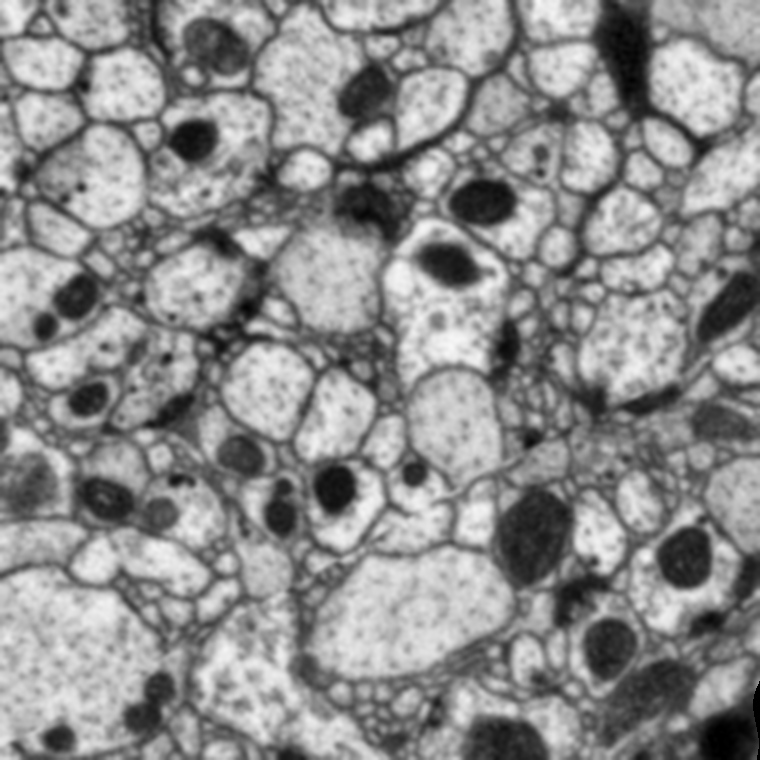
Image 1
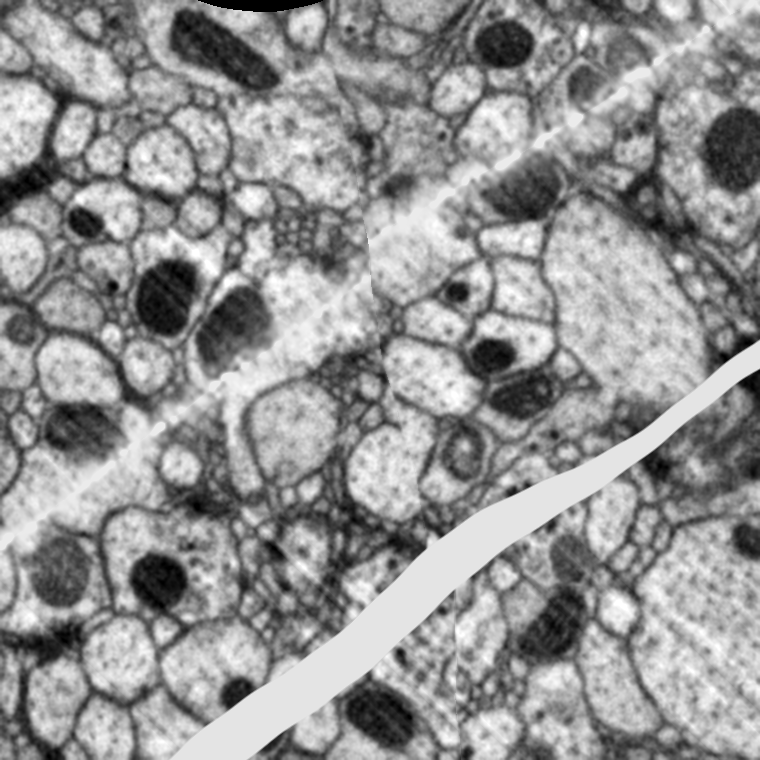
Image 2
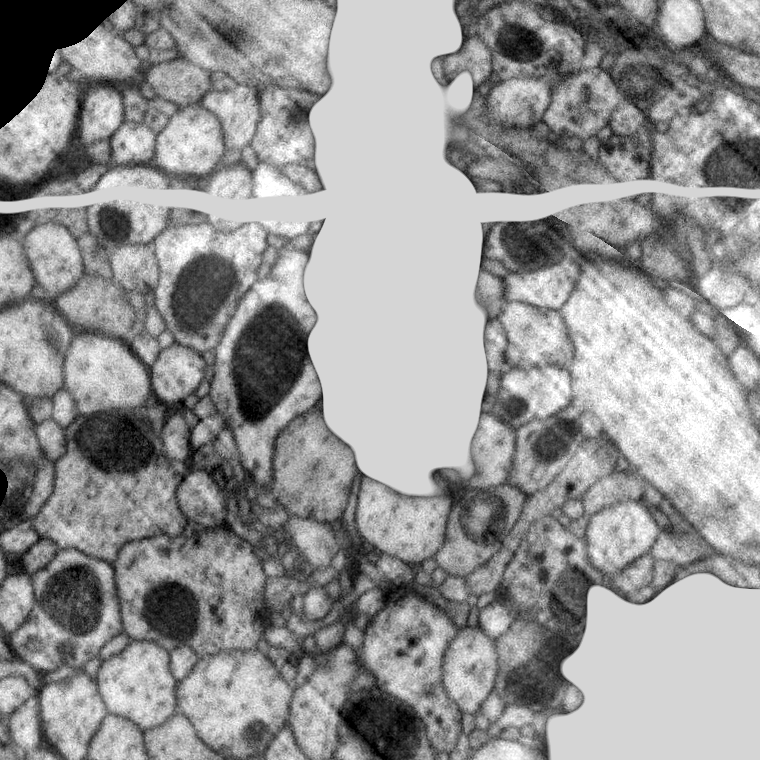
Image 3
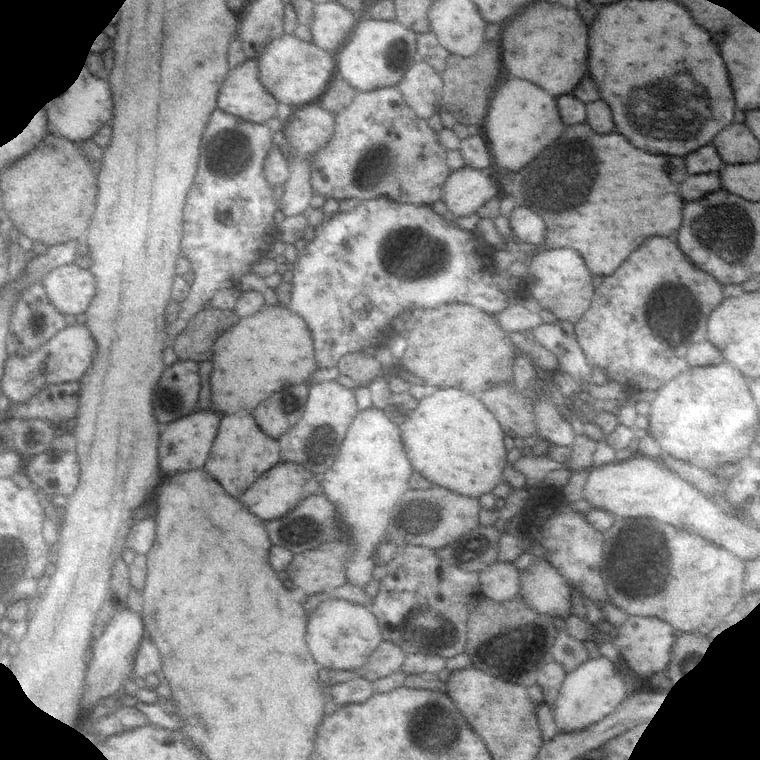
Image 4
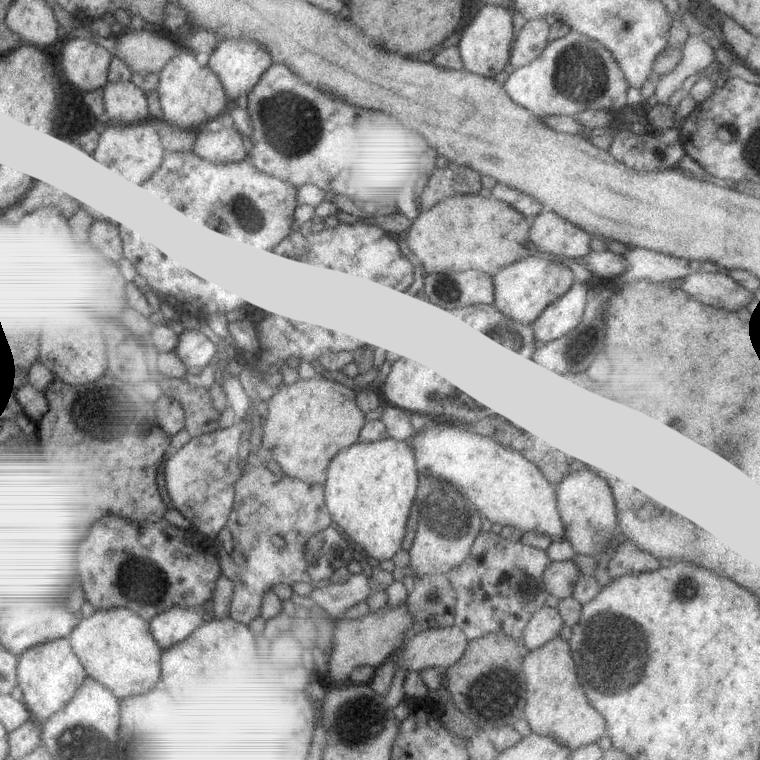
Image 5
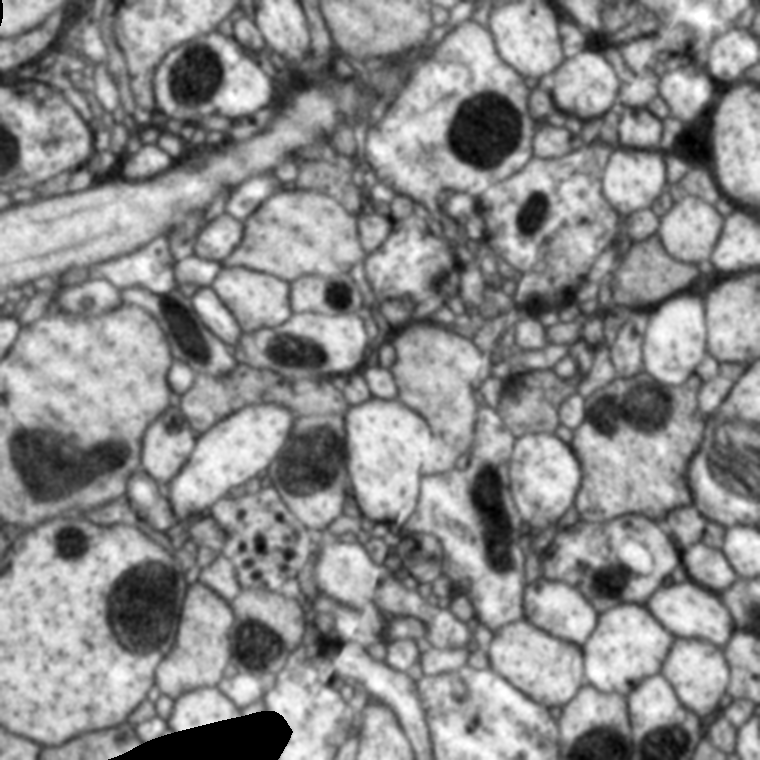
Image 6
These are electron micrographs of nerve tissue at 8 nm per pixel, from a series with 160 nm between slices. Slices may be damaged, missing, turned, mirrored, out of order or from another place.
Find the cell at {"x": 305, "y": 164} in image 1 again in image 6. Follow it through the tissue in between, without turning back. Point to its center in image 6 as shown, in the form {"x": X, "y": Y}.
{"x": 545, "y": 474}

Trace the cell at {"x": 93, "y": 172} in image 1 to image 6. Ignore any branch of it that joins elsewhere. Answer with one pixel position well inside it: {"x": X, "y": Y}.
{"x": 551, "y": 671}

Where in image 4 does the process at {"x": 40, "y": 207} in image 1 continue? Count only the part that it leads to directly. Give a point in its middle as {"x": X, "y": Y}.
{"x": 641, "y": 486}

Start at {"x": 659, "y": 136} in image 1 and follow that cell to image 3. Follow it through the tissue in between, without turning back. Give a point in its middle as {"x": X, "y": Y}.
{"x": 102, "y": 113}

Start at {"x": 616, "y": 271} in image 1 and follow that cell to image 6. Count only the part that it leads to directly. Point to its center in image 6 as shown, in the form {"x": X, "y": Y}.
{"x": 526, "y": 35}

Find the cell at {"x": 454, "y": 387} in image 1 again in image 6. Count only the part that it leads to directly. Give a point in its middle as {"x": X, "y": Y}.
{"x": 293, "y": 234}

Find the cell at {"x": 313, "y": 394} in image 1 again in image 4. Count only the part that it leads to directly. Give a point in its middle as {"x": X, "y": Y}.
{"x": 370, "y": 476}

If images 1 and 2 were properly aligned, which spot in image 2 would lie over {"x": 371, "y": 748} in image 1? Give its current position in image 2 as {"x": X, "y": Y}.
{"x": 749, "y": 301}

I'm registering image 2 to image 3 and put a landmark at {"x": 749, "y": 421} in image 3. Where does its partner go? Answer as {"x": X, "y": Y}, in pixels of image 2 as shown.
{"x": 747, "y": 388}

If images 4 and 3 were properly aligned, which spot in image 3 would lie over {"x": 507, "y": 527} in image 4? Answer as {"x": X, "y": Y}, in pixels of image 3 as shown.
{"x": 439, "y": 601}

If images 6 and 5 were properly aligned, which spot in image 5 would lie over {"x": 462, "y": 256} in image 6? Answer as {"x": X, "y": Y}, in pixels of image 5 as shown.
{"x": 316, "y": 247}

